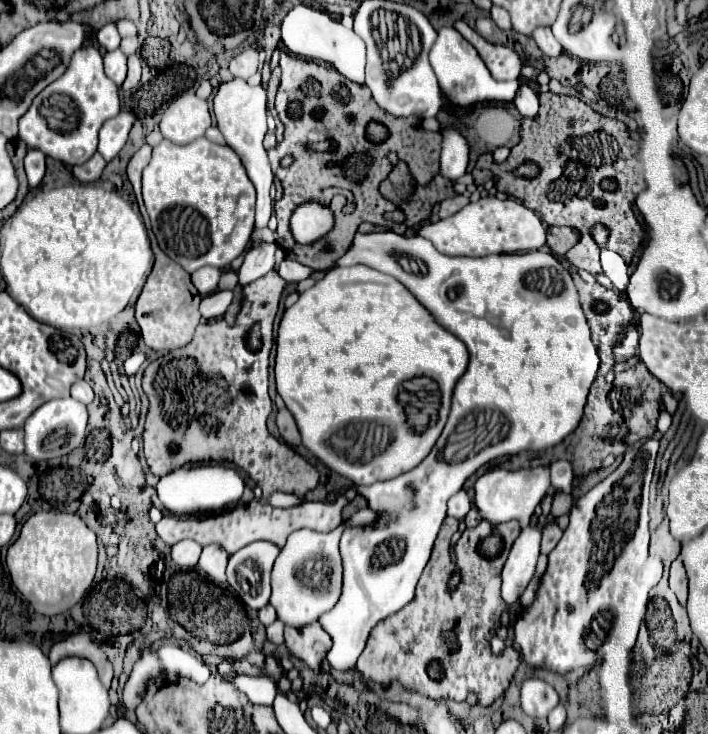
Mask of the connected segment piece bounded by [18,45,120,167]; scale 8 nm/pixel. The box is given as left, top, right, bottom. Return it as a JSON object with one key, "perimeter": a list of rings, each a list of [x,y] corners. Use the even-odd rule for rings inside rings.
{"perimeter":[[[82,47],[74,53],[68,71],[52,81],[48,87],[44,87],[32,101],[30,109],[20,117],[18,121],[18,139],[22,139],[30,149],[40,149],[44,155],[64,163],[66,167],[82,165],[86,163],[94,153],[98,145],[98,131],[102,123],[110,117],[116,117],[120,113],[120,95],[118,87],[112,79],[106,77],[102,69],[102,55],[96,47]]]}

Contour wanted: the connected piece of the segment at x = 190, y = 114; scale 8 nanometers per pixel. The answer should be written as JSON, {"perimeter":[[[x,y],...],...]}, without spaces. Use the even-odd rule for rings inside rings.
{"perimeter":[[[184,93],[176,101],[172,101],[160,121],[160,131],[164,139],[178,145],[192,143],[194,139],[202,137],[208,127],[210,127],[208,103],[196,97],[194,93]]]}

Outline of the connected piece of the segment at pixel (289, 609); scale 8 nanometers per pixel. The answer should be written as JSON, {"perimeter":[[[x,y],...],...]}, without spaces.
{"perimeter":[[[342,525],[330,533],[298,529],[288,537],[272,569],[270,597],[270,605],[276,609],[282,623],[304,627],[306,623],[318,621],[318,615],[330,611],[338,601],[342,589],[342,559],[338,553],[338,541],[342,531]]]}

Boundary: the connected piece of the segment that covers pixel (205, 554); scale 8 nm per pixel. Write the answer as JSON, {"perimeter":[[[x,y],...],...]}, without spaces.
{"perimeter":[[[206,545],[202,549],[198,569],[212,583],[224,583],[226,581],[226,573],[224,573],[226,563],[228,563],[228,553],[220,545]]]}

